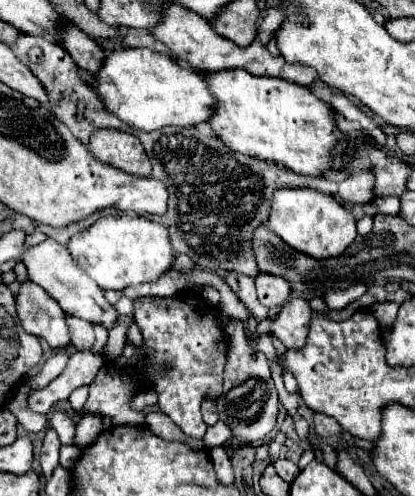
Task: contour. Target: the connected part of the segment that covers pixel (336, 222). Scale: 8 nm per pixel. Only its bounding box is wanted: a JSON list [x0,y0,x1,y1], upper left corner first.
[266,187,358,259]

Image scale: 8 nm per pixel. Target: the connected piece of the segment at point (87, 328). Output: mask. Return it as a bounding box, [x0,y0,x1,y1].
[66,315,94,349]

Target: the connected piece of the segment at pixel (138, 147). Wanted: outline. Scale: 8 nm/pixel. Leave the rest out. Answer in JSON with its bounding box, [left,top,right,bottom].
[90,129,152,177]

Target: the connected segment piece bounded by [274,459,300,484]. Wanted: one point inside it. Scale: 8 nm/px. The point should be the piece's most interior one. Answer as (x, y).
(288, 473)

